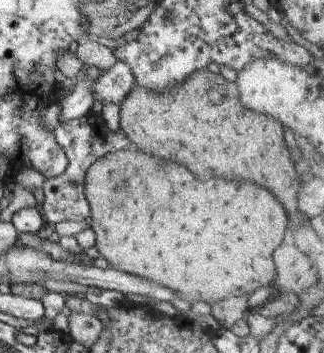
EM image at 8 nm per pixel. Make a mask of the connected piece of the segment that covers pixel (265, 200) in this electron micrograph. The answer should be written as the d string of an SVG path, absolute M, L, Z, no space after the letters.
M131 145L129 151L105 154L91 165L84 181L84 194L90 205L90 227L96 235L95 247L97 247L101 257L107 260L111 268L169 288L177 298L187 300L191 304L197 301L205 301L205 303L212 305L230 297L249 296L257 291L258 287L274 287L276 263L272 255L273 251L286 242L283 235L285 235L285 229L287 229L287 215L285 215L281 203L269 191L265 191L265 189L261 189L253 183L235 183L235 181L219 181L219 179L199 181L191 175L191 171L187 171L185 167L181 167L177 163L157 159L157 165L155 165L155 157L145 155L137 147Z

